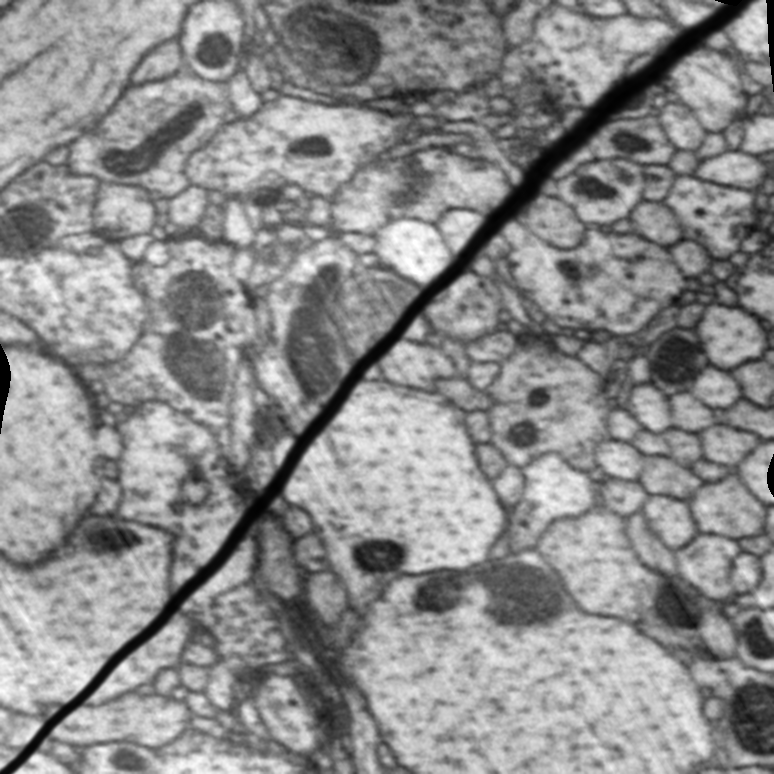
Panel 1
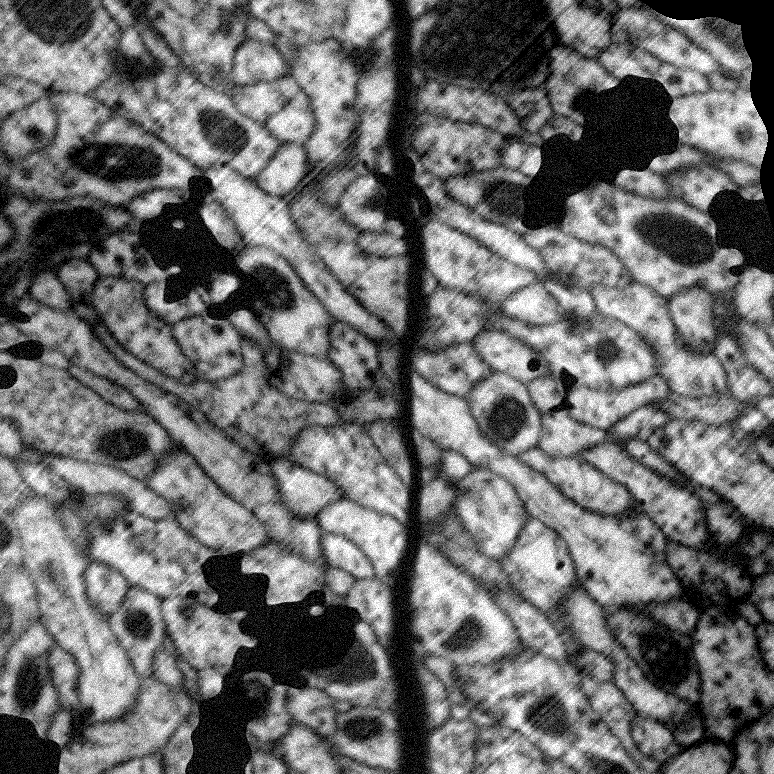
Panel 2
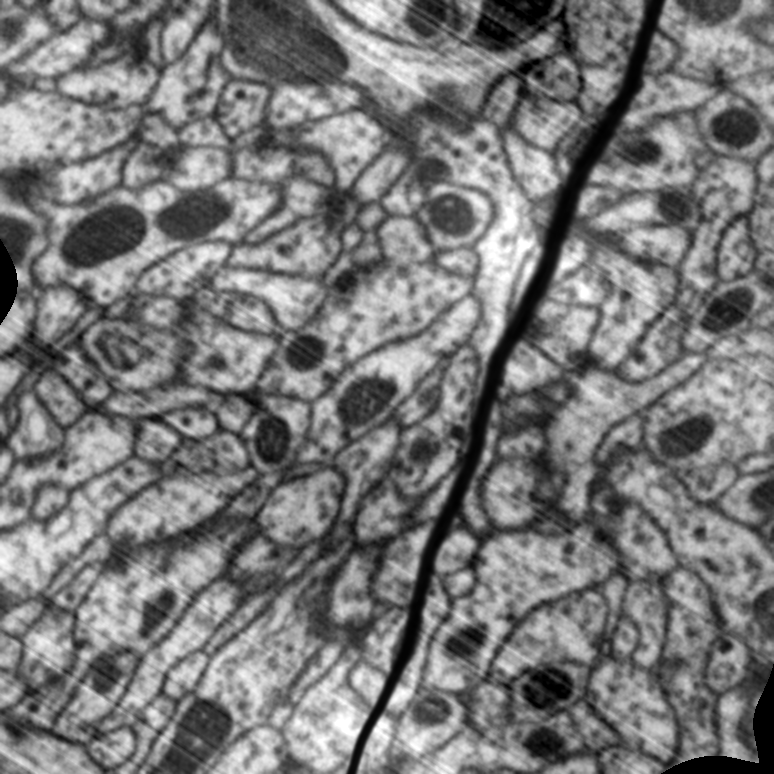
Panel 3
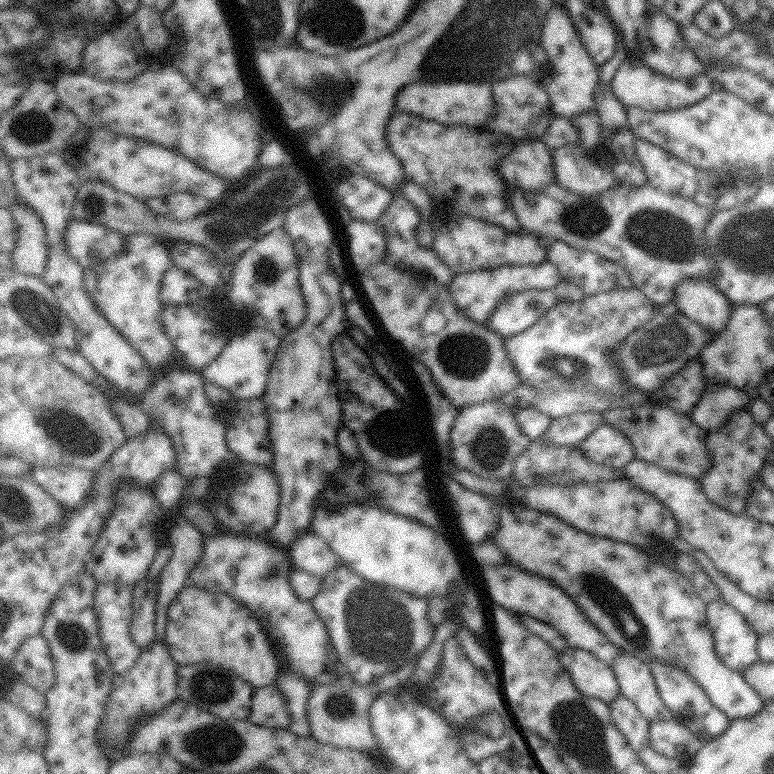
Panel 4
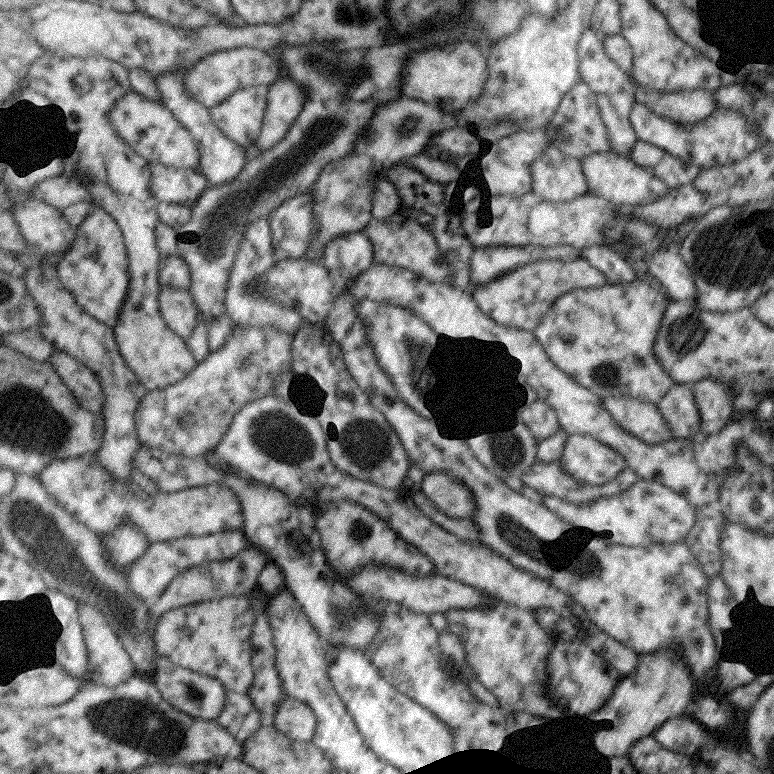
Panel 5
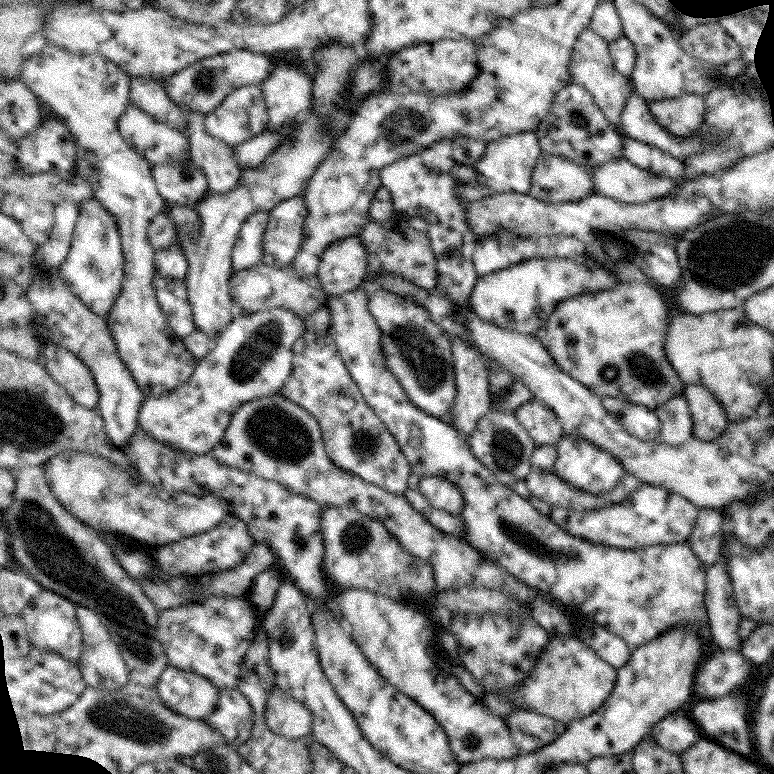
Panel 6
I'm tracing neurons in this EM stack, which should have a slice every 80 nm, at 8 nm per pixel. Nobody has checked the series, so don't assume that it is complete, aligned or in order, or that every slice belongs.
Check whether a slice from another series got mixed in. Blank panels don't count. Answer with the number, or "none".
1

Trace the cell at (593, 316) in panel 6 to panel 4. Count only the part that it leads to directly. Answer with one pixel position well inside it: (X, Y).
(570, 347)

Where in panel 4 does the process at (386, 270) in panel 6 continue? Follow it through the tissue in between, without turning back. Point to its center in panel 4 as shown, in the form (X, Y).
(399, 220)

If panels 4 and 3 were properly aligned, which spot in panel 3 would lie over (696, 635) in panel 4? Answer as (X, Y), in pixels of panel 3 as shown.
(87, 639)

